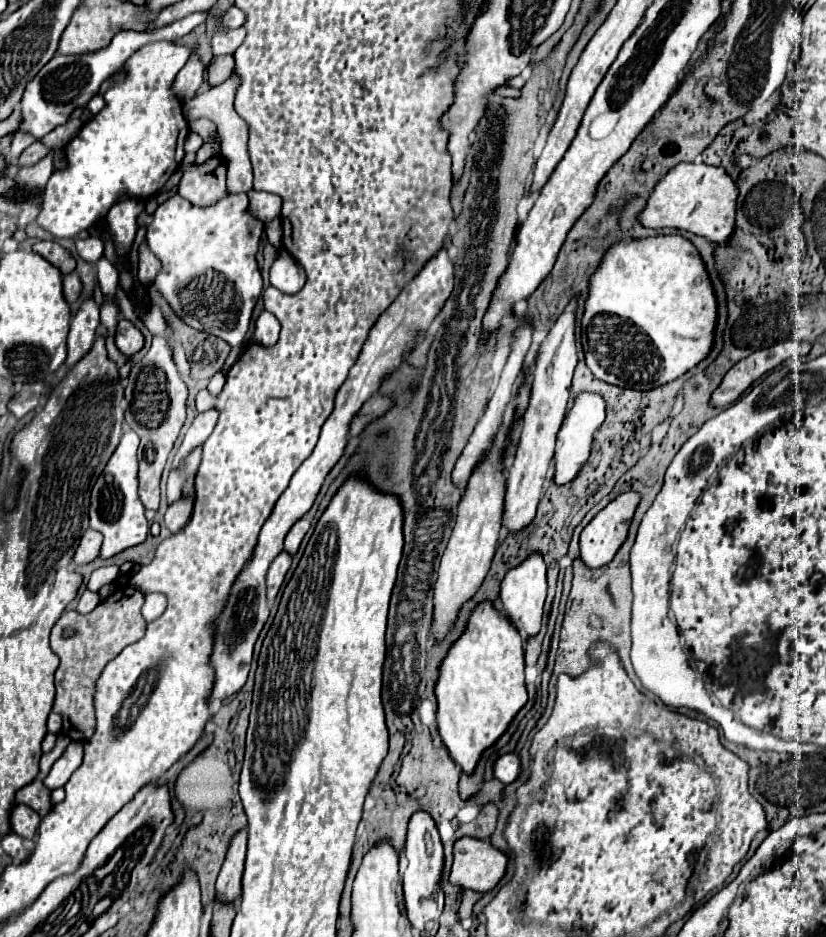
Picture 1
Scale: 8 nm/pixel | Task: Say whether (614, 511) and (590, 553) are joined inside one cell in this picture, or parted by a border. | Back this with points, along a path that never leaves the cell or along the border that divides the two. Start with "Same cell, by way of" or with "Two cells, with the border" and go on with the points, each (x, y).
Same cell, by way of (604, 548)

